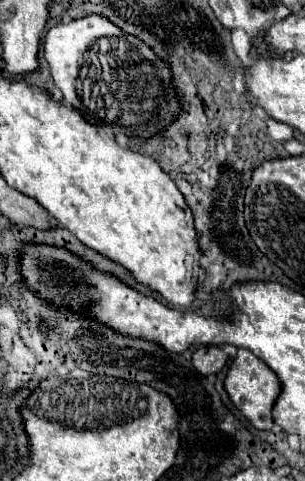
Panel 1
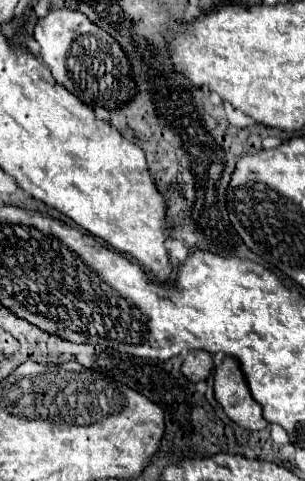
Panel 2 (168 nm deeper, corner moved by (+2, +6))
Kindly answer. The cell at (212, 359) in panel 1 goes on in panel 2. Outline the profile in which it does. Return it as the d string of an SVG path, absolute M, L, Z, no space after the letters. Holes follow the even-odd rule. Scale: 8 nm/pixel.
M191 350L185 356L185 362L181 366L181 372L191 380L191 382L199 382L205 380L213 370L213 356L209 352L203 350Z

